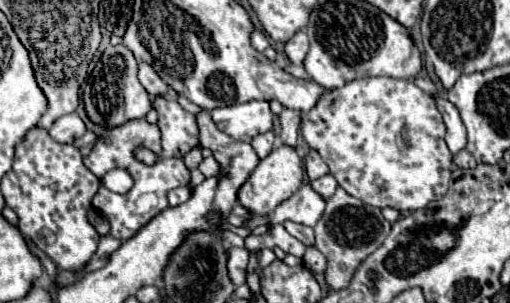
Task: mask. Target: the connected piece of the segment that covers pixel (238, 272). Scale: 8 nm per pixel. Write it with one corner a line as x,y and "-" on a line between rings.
228,247
226,249
228,255
228,275
230,281
238,287
242,283
246,283
246,265
248,265
248,251
246,249
238,249
238,247

